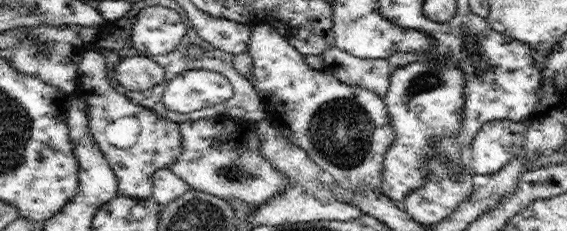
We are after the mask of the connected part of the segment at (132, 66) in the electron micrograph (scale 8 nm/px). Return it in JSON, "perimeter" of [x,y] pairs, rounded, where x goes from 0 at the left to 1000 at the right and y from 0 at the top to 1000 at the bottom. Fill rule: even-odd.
{"perimeter":[[[231,238],[205,290],[206,351],[219,381],[240,398],[261,394],[291,338],[291,307],[268,247]]]}

